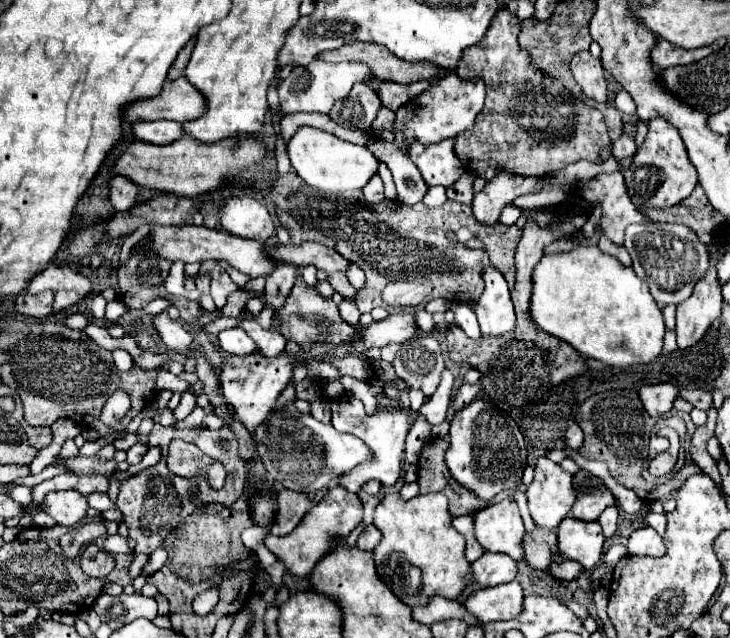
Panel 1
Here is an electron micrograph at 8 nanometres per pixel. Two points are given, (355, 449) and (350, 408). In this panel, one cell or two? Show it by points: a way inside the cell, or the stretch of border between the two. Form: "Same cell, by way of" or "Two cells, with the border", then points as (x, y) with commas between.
Two cells, with the border (331, 422), (334, 429), (359, 437), (371, 451), (371, 458), (369, 460), (343, 474)

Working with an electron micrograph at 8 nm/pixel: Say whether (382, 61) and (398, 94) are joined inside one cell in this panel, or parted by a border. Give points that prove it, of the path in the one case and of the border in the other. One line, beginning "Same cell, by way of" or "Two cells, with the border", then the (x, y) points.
Two cells, with the border (378, 82), (389, 81), (399, 83), (402, 85), (411, 85), (421, 80), (431, 80)

